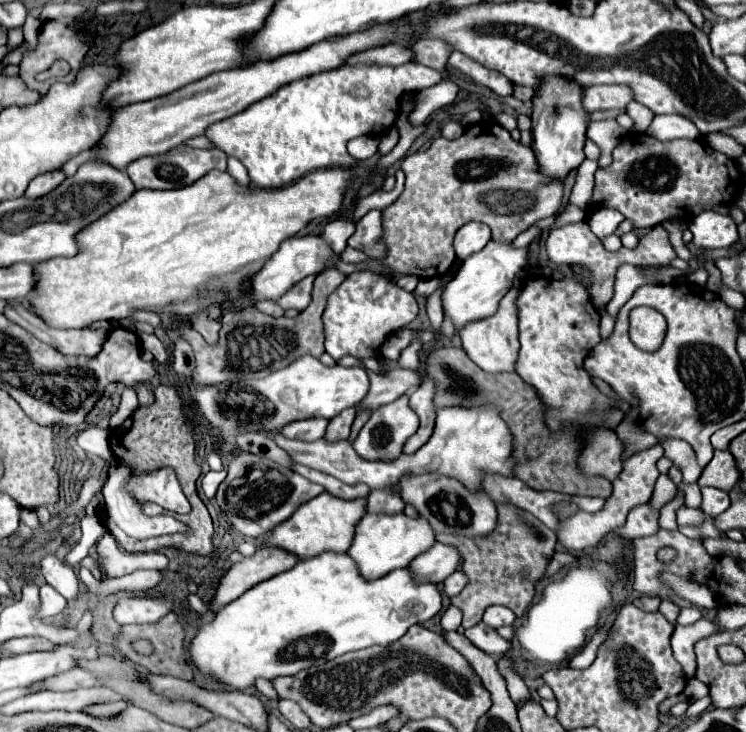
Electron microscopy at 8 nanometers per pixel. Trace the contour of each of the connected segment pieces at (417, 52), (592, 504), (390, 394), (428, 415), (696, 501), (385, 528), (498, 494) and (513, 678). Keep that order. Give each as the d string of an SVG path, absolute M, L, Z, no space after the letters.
M424 40L424 42L416 42L412 46L414 62L430 66L440 72L446 68L450 52L452 52L452 46L448 46L446 42L440 42L440 40Z
M576 496L576 502L580 502L580 510L584 512L600 512L604 508L604 498L588 498L588 496Z
M345 356L337 362L342 366L359 366L366 370L368 378L370 378L370 388L368 394L364 396L364 400L360 404L356 404L356 412L372 412L378 406L392 402L394 398L398 398L400 394L406 394L408 390L416 388L422 380L418 370L404 370L404 368L394 368L388 374L376 374L372 370L368 370L364 364L357 358Z
M424 378L424 382L418 386L418 390L414 390L410 394L410 408L418 414L420 428L418 428L418 432L412 438L406 440L406 444L402 448L402 454L414 454L430 438L432 426L434 426L432 394L434 394L434 386L432 386L432 382L428 378Z
M688 484L688 486L684 486L684 492L686 492L686 506L688 506L688 508L700 508L700 504L702 504L702 494L700 494L698 484Z
M368 514L356 524L354 540L346 554L356 562L360 576L372 582L386 576L392 570L406 568L418 554L426 552L434 542L436 542L434 532L428 528L428 522L424 522L424 518L420 516L414 520L408 518L406 514L394 514L394 516Z
M486 476L484 488L494 502L514 504L516 508L530 512L550 530L556 530L556 526L560 524L560 518L556 518L556 514L552 514L548 506L552 506L552 502L560 502L560 498L572 498L572 496L558 494L558 492L536 492L518 478Z
M498 660L498 670L500 670L500 672L504 674L504 678L510 682L510 696L512 696L512 702L514 702L514 704L524 704L524 702L528 702L528 700L532 698L528 686L524 684L524 680L518 678L516 672L512 672L510 660Z

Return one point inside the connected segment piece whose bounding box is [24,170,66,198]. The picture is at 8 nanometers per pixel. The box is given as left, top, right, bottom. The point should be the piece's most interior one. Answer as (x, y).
(45, 183)

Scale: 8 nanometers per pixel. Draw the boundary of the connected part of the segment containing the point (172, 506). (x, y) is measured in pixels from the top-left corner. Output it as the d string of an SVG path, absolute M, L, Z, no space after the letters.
M112 456L110 464L108 464L108 480L102 488L102 494L106 498L104 514L130 537L142 540L152 538L152 536L188 531L185 524L172 516L148 517L140 508L144 502L156 502L156 504L164 506L166 510L177 514L187 514L191 511L191 505L186 500L172 468L158 468L158 470L152 470L152 472L146 472L146 474L136 474L128 466L120 464L118 458Z

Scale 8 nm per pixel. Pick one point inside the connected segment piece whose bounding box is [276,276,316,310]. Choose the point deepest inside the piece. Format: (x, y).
(298, 296)

